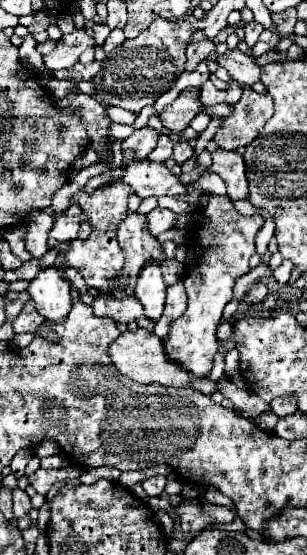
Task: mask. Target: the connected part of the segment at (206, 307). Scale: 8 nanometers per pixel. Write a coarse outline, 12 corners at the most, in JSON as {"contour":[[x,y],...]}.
{"contour":[[211,196],[191,230],[189,304],[163,344],[207,378],[235,280],[251,270],[261,216]]}

